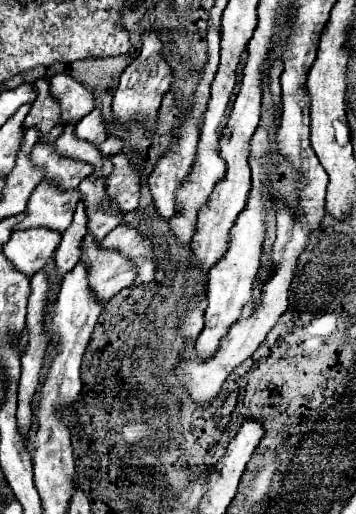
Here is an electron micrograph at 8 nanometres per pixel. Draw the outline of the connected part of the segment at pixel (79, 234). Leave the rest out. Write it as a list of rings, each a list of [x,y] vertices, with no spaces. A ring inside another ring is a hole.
[[[78,202],[76,212],[74,212],[74,220],[72,220],[70,228],[62,234],[62,242],[54,254],[58,276],[64,276],[68,270],[72,270],[78,264],[82,240],[86,234],[86,222],[88,222],[88,218],[86,218],[86,210],[84,210],[84,202]]]

